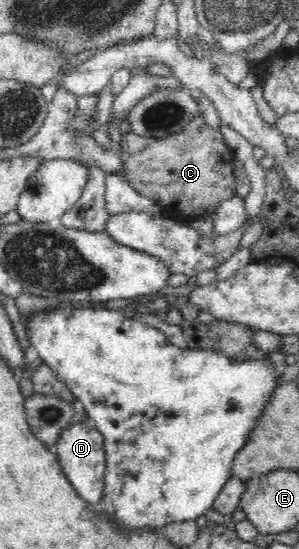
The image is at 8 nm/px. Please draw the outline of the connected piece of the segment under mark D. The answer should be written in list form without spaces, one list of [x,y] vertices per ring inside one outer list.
[[[89,420],[70,424],[63,430],[53,449],[59,456],[67,479],[75,486],[79,495],[85,497],[89,504],[101,506],[107,471],[107,450],[103,434]]]

